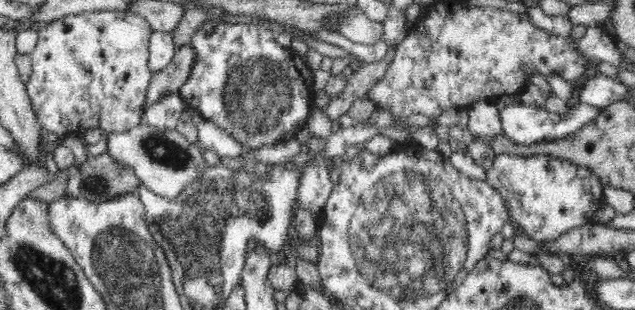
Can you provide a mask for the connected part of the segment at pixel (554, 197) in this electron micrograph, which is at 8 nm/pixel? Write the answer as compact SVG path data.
M509 155L495 156L492 169L487 170L486 181L492 185L502 197L508 210L510 222L519 233L524 233L536 242L550 242L562 236L572 228L584 226L592 222L596 212L606 205L601 180L586 166L579 166L548 155Z

